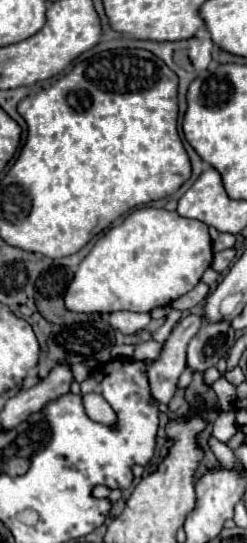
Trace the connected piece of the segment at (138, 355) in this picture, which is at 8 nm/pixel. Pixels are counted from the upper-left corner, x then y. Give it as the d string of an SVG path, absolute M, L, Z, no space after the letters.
M156 340L140 342L140 344L136 344L136 348L134 348L132 360L138 360L138 362L148 364L148 362L152 362L152 360L156 360L156 358L158 358L160 350L162 350L162 344L160 344L160 342L156 342Z

